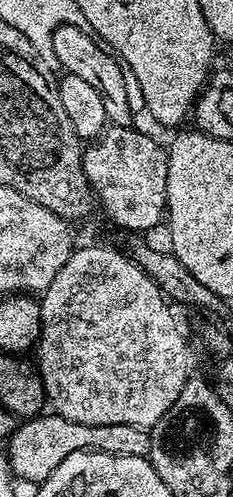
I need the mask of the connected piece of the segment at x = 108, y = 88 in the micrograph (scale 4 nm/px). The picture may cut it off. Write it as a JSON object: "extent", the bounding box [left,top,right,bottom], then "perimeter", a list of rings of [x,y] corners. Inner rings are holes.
{"extent":[51,25,133,127],"perimeter":[[[69,25],[58,27],[58,31],[54,31],[52,36],[51,56],[56,57],[64,73],[78,75],[78,79],[90,83],[90,87],[98,91],[98,95],[102,97],[102,107],[106,109],[106,115],[112,125],[128,127],[133,124],[132,105],[128,102],[130,81],[126,76],[125,66],[91,32]]]}

